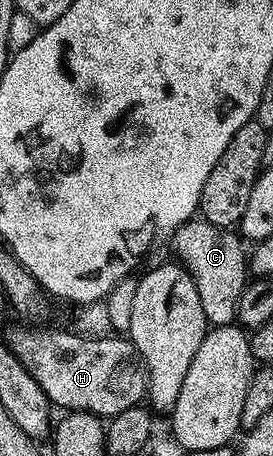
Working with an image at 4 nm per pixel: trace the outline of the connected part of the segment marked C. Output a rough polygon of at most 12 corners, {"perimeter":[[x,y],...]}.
{"perimeter":[[191,218],[172,237],[206,319],[235,323],[243,241]]}

